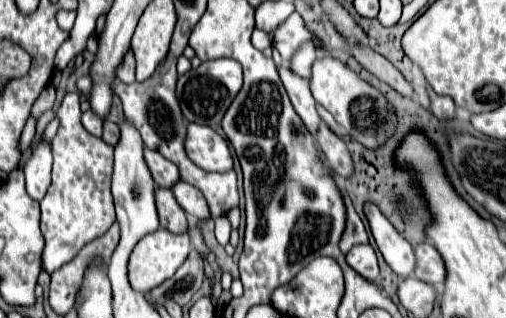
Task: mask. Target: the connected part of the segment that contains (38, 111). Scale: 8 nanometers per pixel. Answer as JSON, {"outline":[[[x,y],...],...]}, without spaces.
{"outline":[[[47,86],[47,88],[41,92],[41,96],[37,98],[37,102],[33,104],[31,114],[33,114],[33,116],[41,116],[43,112],[51,110],[53,104],[55,104],[55,88],[53,88],[53,86]]]}

